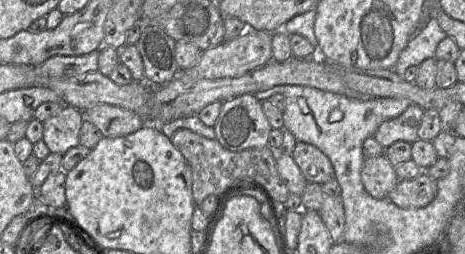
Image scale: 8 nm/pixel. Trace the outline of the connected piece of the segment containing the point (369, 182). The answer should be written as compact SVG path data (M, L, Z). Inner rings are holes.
M384 154L364 160L361 179L366 191L376 199L387 198L399 182L395 167Z

